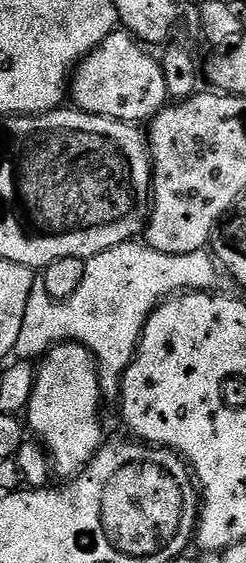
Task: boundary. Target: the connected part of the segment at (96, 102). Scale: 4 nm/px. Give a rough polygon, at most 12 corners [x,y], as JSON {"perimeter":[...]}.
{"perimeter":[[117,30],[81,60],[70,100],[139,125],[169,103],[157,57]]}

